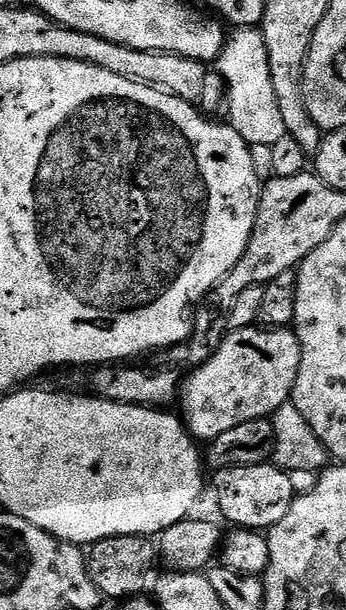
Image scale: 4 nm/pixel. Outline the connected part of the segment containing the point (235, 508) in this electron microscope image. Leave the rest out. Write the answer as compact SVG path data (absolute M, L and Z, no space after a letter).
M274 463L265 465L238 465L232 469L220 469L215 476L215 497L219 500L219 509L223 512L222 520L228 521L228 526L241 529L257 529L269 531L281 519L285 519L285 511L295 502L297 496L292 474L286 469L279 468Z

